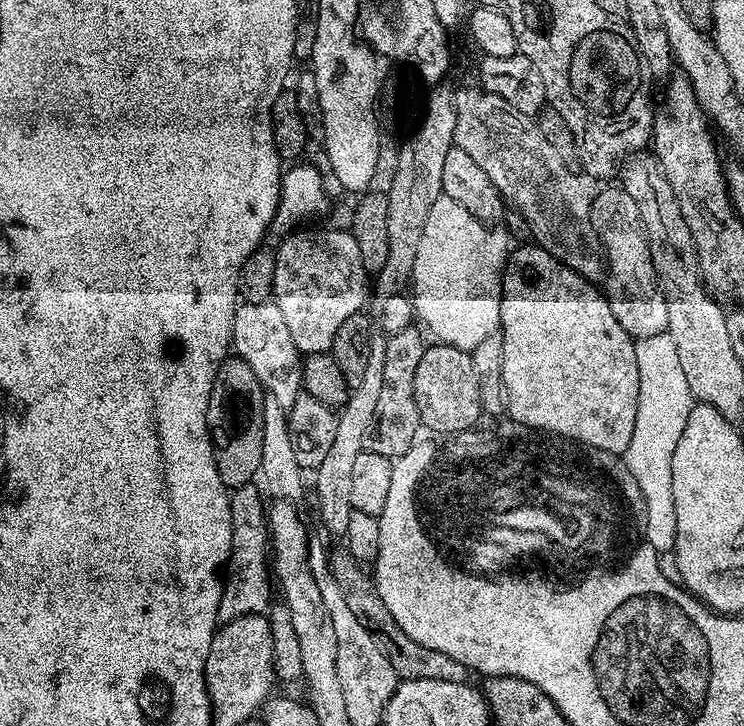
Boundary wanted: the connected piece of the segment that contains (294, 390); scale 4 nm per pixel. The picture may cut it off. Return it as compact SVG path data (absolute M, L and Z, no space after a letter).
M275 302L263 304L241 303L234 314L232 343L235 355L244 360L254 370L261 384L269 393L279 398L295 398L301 395L303 385L302 353L294 346L282 310Z

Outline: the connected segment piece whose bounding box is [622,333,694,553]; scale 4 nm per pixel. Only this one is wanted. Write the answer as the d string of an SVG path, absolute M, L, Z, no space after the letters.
M667 333L636 340L638 418L634 418L634 438L630 438L630 446L622 454L646 501L647 522L644 524L643 539L657 553L669 553L676 547L677 515L674 509L672 459L694 403L690 382L686 382L686 374L678 362L673 344L674 338Z

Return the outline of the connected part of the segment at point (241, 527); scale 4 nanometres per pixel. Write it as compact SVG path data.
M255 483L243 484L241 488L231 493L232 497L232 551L230 553L230 568L232 564L232 580L223 585L220 593L220 605L218 606L218 621L227 622L237 620L243 616L264 614L269 611L268 604L268 580L270 584L270 525L268 512L260 492Z

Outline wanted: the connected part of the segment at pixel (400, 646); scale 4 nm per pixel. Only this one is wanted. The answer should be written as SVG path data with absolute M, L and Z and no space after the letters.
M340 546L340 549L334 551L328 557L328 566L332 569L334 578L338 582L338 590L342 590L342 598L346 598L346 606L350 606L354 618L358 618L366 626L366 630L370 630L370 634L378 642L378 646L386 654L386 658L390 658L390 666L394 666L397 677L401 681L406 680L433 680L434 682L458 682L459 684L469 683L470 669L462 662L454 662L454 658L449 658L447 654L438 654L438 650L430 650L426 646L422 646L418 642L414 642L414 638L410 638L410 634L406 634L398 626L398 622L394 622L392 615L386 610L386 606L380 601L380 595L376 589L376 582L371 571L368 572L363 563L355 560L347 550L347 547Z

